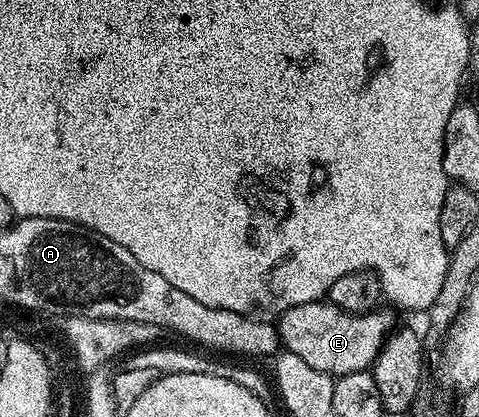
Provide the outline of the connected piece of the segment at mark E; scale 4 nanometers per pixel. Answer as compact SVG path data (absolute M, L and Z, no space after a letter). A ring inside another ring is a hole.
M319 299L280 313L279 340L284 351L303 358L307 366L315 366L315 370L325 372L328 376L336 378L352 372L364 372L377 359L378 352L395 328L392 314L381 311L356 316Z

